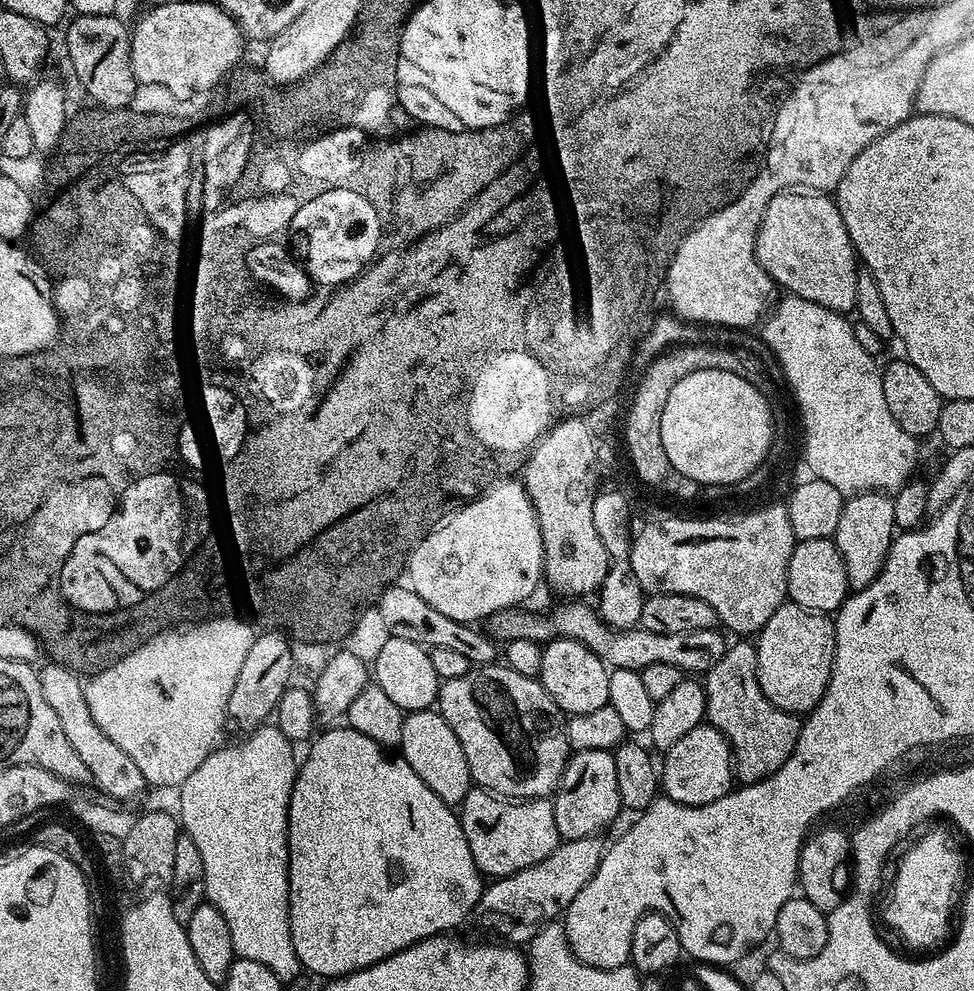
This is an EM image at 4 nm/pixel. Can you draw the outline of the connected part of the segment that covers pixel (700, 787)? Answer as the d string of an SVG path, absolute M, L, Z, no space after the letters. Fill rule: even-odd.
M705 722L694 726L679 742L663 753L658 768L663 795L679 804L702 806L722 798L734 788L732 746L718 729ZM664 760L664 764L663 764Z

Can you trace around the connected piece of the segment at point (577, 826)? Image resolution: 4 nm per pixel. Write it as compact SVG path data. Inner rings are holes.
M606 750L572 752L551 802L554 822L564 840L603 833L603 828L607 824L614 823L616 815L622 812L618 794L618 773L614 771L612 752Z

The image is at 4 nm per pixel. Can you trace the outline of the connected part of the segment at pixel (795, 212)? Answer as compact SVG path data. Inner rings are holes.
M804 190L777 194L765 208L757 232L756 257L785 293L818 302L818 306L841 314L855 309L858 257L831 195L809 194Z

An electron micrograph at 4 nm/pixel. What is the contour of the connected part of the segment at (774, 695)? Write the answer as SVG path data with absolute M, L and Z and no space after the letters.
M786 602L774 610L754 643L762 694L787 712L807 714L816 708L830 682L836 645L835 623L825 613L811 612L809 608Z

